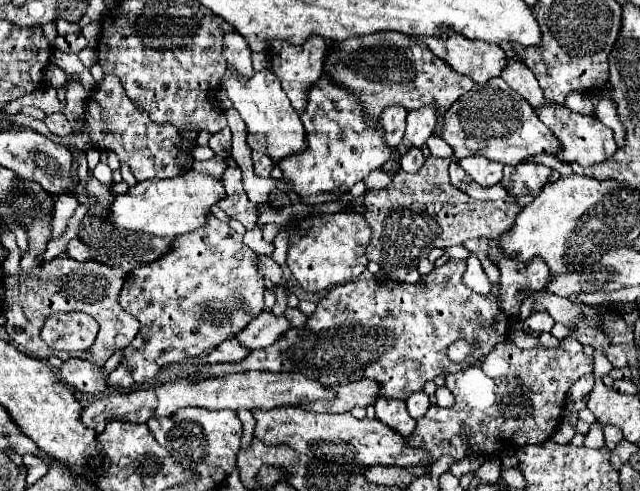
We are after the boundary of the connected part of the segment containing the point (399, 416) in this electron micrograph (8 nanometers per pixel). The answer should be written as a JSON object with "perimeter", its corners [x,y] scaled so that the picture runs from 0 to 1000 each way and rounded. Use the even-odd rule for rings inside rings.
{"perimeter":[[[594,809],[588,821],[588,849],[606,866],[609,874],[616,874],[619,882],[625,882],[628,890],[641,890],[641,882],[650,870],[650,857],[638,845],[634,821],[622,817],[622,813],[600,813]]]}

